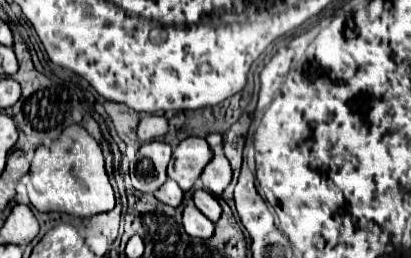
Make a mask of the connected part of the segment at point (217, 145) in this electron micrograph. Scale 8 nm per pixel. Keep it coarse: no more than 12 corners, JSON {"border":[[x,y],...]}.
{"border":[[221,134],[205,140],[213,158],[201,174],[205,190],[221,196],[231,182],[231,166]]}

